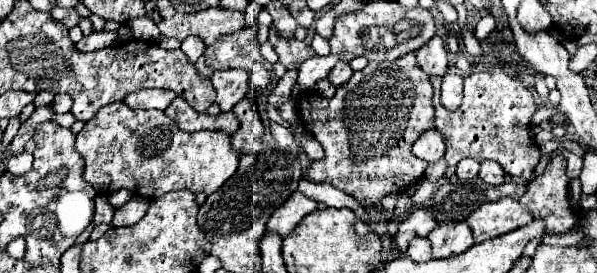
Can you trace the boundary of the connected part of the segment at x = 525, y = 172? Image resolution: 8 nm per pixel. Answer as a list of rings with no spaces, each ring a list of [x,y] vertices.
[[[498,61],[494,67],[486,69],[486,71],[476,71],[472,75],[466,77],[464,83],[464,103],[456,109],[450,111],[440,103],[440,83],[442,77],[432,75],[430,77],[432,87],[434,87],[434,109],[436,109],[436,129],[440,133],[444,133],[444,141],[446,141],[446,161],[448,165],[458,165],[460,159],[464,157],[472,157],[476,161],[484,161],[484,159],[492,159],[496,163],[500,163],[504,167],[506,173],[514,175],[514,177],[522,177],[522,179],[532,179],[532,171],[540,161],[540,151],[538,145],[534,141],[534,133],[532,133],[532,115],[536,111],[536,101],[532,97],[532,93],[520,83],[516,81],[512,75],[506,73],[506,63]]]

